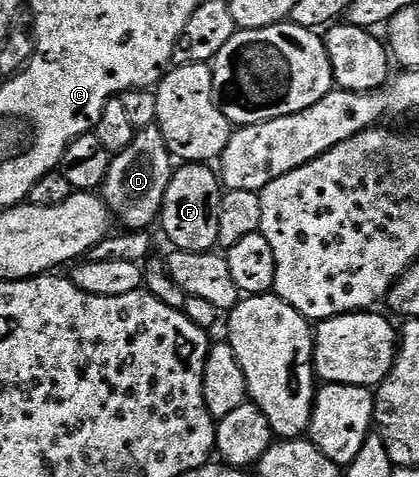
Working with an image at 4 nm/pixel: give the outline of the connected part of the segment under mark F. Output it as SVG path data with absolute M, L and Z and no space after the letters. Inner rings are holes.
M180 164L172 171L172 179L166 188L166 196L162 200L162 208L158 226L164 229L164 234L173 242L176 250L185 250L195 254L206 254L217 249L220 236L218 228L222 183L217 171L208 164Z

